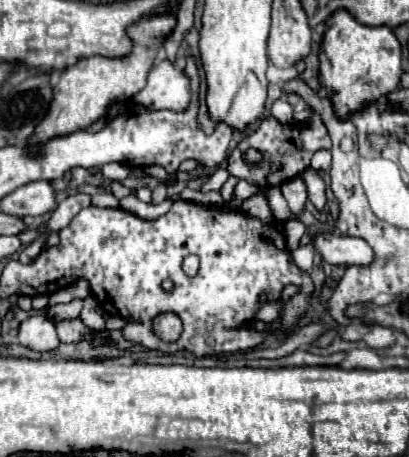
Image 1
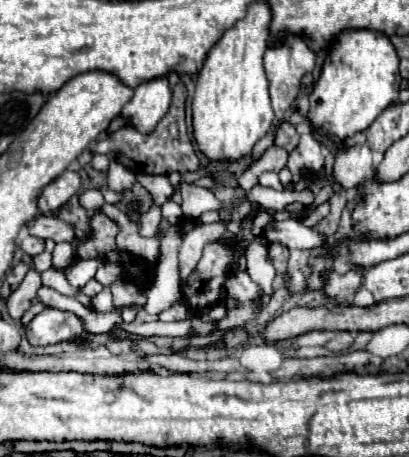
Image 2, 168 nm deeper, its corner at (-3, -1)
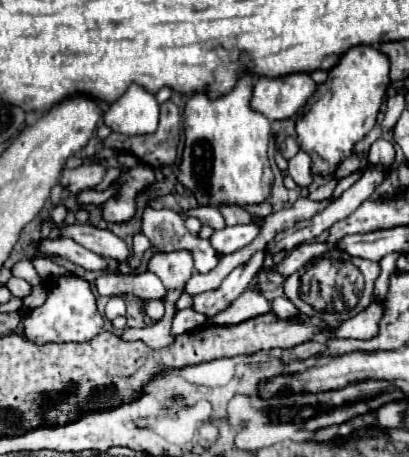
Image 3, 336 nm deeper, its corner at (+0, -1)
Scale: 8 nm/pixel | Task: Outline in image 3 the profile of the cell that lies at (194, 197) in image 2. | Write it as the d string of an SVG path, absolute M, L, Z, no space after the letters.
M223 205L223 207L219 207L219 211L223 213L223 217L225 217L225 223L227 223L227 225L237 225L237 223L257 223L257 225L261 225L261 223L263 223L263 217L251 215L251 213L249 213L249 211L245 211L243 207Z

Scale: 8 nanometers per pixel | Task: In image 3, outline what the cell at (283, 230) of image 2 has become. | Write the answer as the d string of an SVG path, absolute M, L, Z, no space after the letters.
M231 225L225 229L213 231L209 243L213 243L213 249L219 255L227 255L227 253L233 253L233 251L241 249L243 245L251 243L259 231L261 229L257 225Z

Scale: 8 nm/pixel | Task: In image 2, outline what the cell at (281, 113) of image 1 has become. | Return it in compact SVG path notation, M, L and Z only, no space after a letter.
M282 121L278 131L276 131L276 145L290 153L292 149L296 149L298 141L300 141L300 135L298 135L296 127L292 123L288 123L288 121Z

